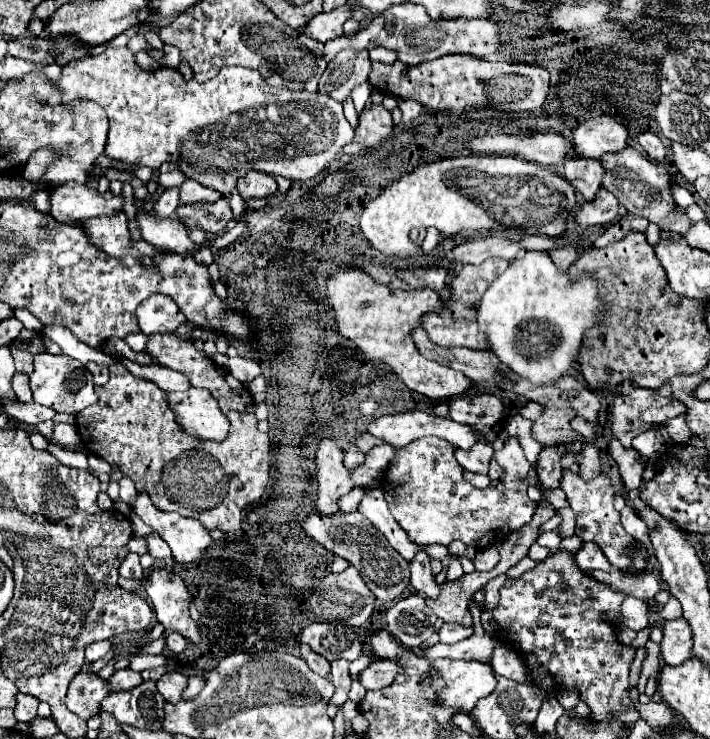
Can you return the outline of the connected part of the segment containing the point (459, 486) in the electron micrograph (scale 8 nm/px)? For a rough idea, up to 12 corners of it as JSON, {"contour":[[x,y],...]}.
{"contour":[[519,438],[494,488],[455,446],[395,448],[381,490],[413,542],[485,548],[531,522]]}

